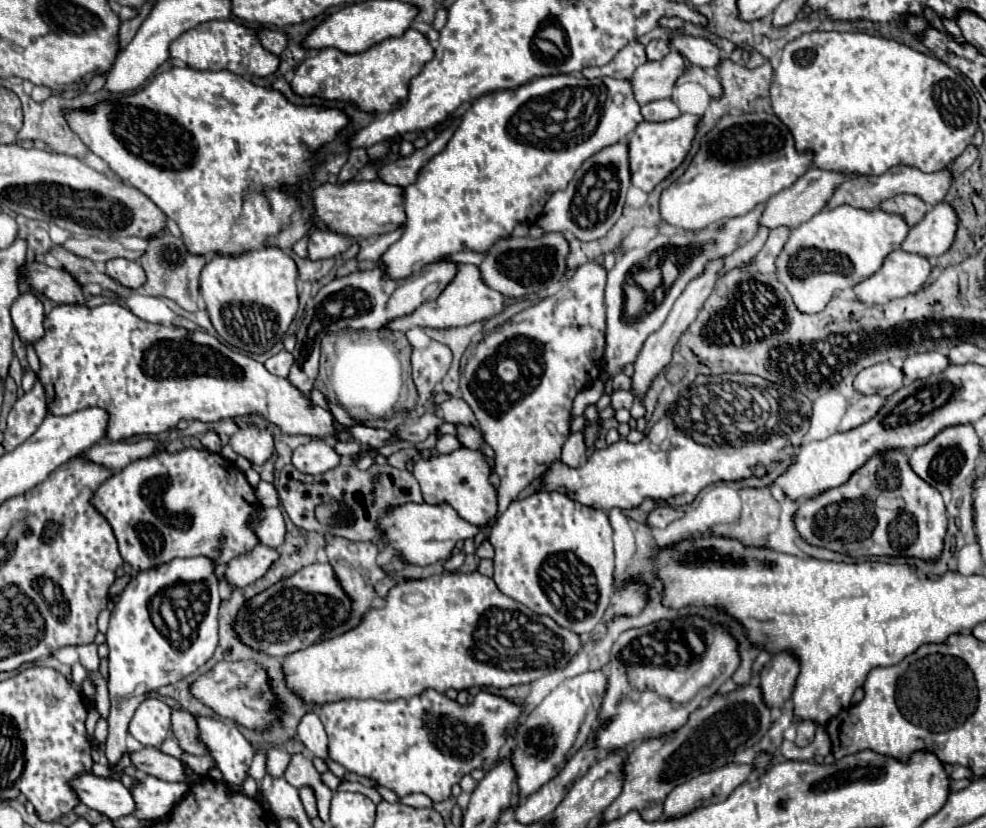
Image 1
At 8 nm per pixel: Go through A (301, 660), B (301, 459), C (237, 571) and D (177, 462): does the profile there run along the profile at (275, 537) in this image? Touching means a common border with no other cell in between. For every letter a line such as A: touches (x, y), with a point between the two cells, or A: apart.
A: apart
B: apart
C: touches (267, 546)
D: touches (255, 534)

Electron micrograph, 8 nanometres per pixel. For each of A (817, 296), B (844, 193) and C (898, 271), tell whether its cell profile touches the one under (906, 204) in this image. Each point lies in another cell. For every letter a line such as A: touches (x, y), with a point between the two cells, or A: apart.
A: touches (895, 213)
B: touches (906, 193)
C: apart

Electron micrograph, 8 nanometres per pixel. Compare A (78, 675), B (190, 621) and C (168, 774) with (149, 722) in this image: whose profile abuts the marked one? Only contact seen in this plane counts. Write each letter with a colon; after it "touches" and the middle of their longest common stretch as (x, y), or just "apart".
A: apart
B: touches (133, 713)
C: touches (151, 745)

